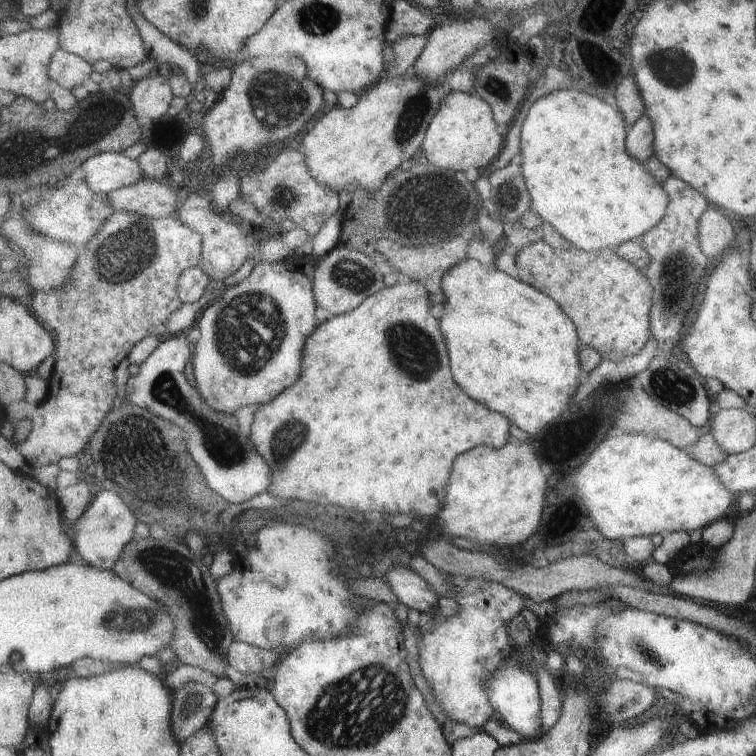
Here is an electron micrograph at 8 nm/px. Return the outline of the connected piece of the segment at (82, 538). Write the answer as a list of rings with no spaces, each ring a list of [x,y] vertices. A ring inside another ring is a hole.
[[[103,490],[99,492],[97,498],[92,499],[83,516],[73,523],[75,549],[87,564],[111,571],[125,547],[134,539],[135,524],[137,518],[129,510],[129,506],[121,500],[121,496],[115,494],[113,490]]]

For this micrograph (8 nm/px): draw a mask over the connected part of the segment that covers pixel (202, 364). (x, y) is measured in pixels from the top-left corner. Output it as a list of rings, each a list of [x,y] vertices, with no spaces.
[[[297,258],[293,260],[277,261],[277,262],[263,262],[255,266],[248,277],[245,277],[241,282],[228,287],[225,290],[224,296],[209,308],[205,309],[198,321],[198,328],[200,330],[200,338],[194,346],[192,357],[192,366],[194,368],[194,378],[196,380],[196,390],[200,392],[201,398],[207,404],[226,415],[232,415],[241,408],[241,406],[249,406],[249,404],[256,404],[261,406],[271,402],[273,398],[277,398],[285,388],[293,386],[297,382],[297,376],[301,374],[301,354],[303,354],[303,346],[307,342],[307,338],[315,333],[317,328],[317,301],[314,290],[315,282],[315,264],[319,260],[316,258]]]

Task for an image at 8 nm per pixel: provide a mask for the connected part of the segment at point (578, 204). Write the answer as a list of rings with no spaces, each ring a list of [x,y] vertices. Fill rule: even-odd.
[[[573,88],[552,92],[534,102],[528,112],[522,128],[522,173],[526,180],[527,190],[530,196],[530,210],[542,218],[544,223],[549,223],[561,236],[572,242],[576,250],[594,253],[601,249],[611,249],[627,241],[638,238],[650,231],[660,220],[667,206],[664,190],[653,180],[650,174],[635,159],[631,158],[623,148],[623,116],[613,110],[611,106],[603,104],[603,100],[595,96],[587,96],[587,93]]]

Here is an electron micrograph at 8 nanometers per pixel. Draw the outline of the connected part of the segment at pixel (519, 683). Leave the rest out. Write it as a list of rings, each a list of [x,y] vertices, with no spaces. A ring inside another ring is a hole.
[[[507,663],[505,667],[490,675],[486,681],[486,689],[497,717],[510,730],[519,733],[527,740],[539,739],[544,735],[544,722],[541,716],[542,698],[536,674],[518,668],[515,664]]]

